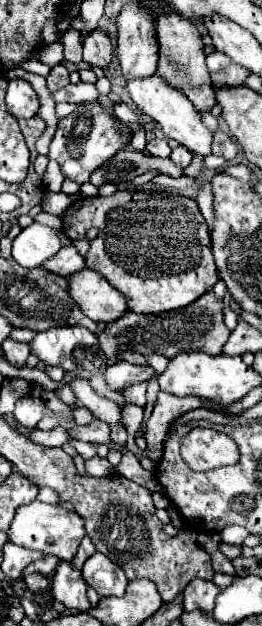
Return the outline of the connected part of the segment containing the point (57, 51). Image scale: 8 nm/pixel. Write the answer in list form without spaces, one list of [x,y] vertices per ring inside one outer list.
[[[58,42],[50,44],[40,50],[40,61],[48,64],[52,68],[63,61],[63,50],[63,46],[60,46]]]

